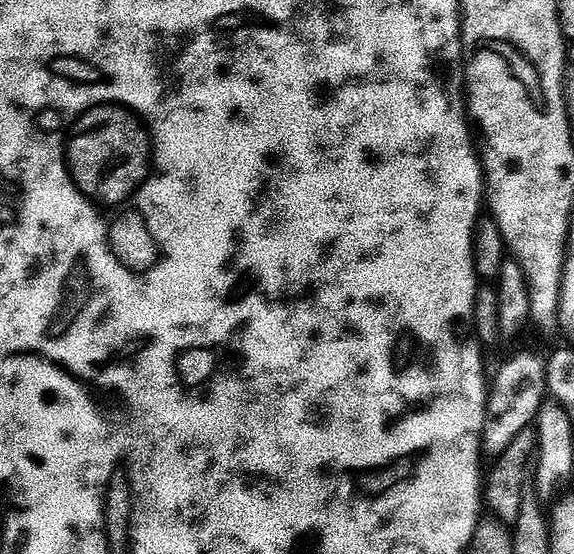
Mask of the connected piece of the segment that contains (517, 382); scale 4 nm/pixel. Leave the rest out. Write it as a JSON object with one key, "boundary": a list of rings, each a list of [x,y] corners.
{"boundary":[[[523,352],[505,363],[496,380],[494,377],[488,395],[487,420],[483,428],[484,453],[493,460],[499,459],[519,432],[536,421],[547,395],[547,369],[543,358]]]}

